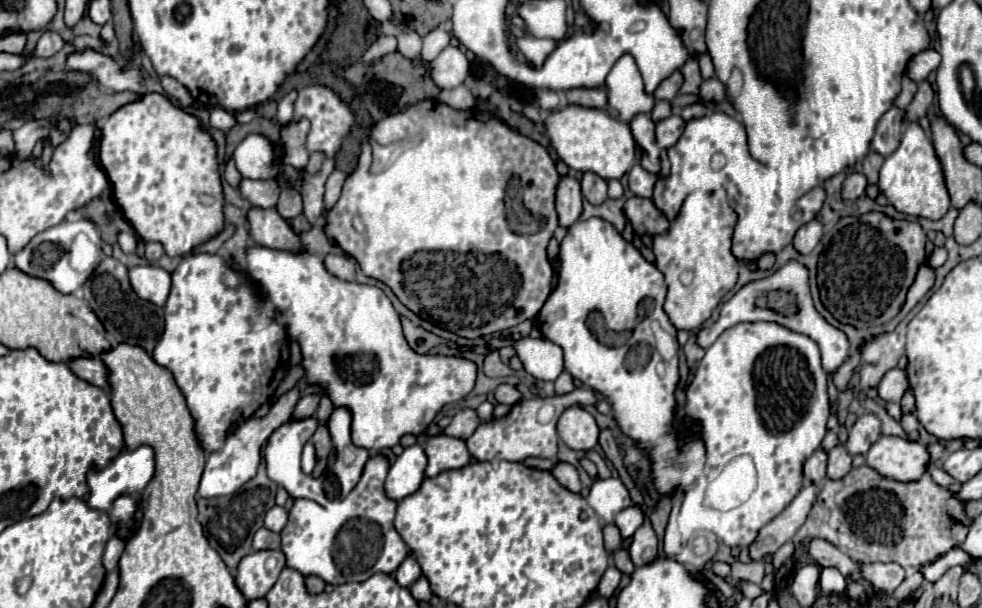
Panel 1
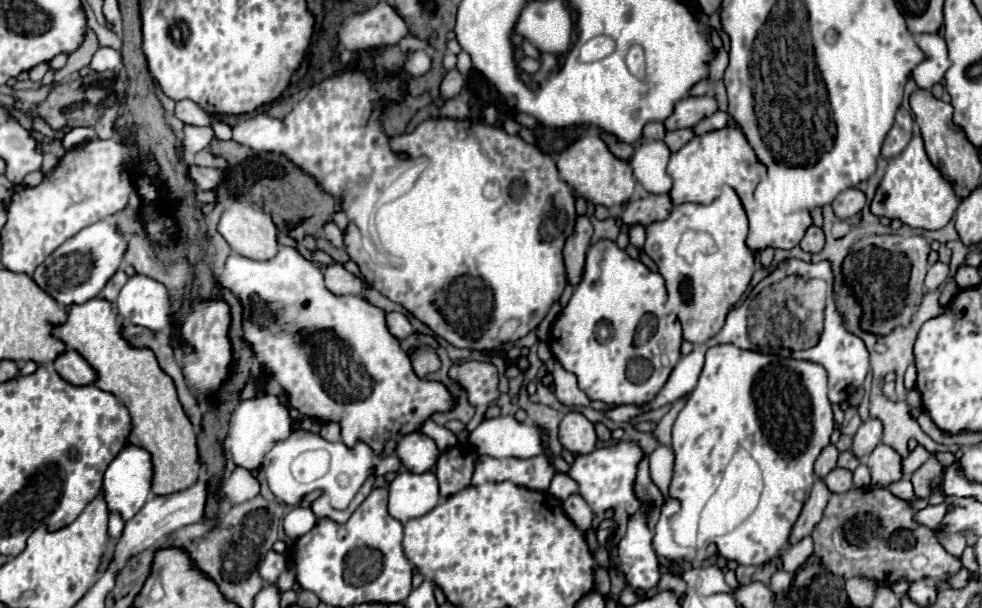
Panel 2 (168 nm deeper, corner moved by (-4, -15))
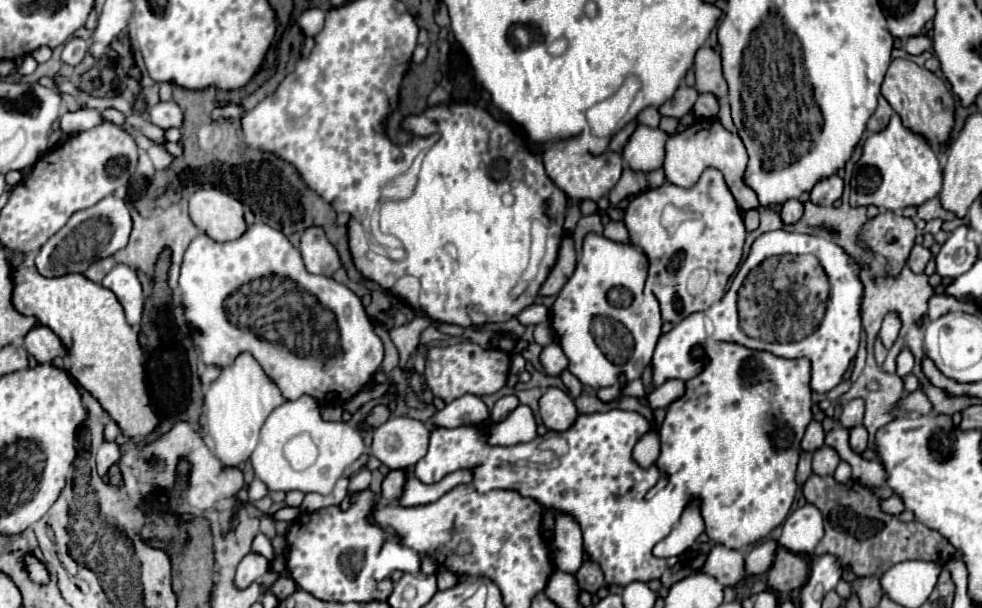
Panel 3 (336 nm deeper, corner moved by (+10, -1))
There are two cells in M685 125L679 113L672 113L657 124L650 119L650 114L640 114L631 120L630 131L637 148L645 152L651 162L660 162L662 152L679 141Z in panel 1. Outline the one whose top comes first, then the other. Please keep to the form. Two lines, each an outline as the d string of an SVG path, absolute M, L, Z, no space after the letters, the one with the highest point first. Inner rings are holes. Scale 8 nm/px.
M672 113L669 117L659 121L659 123L656 124L655 136L657 146L660 150L665 151L673 147L681 138L685 125L686 122L680 117L679 113Z
M640 114L631 120L630 131L635 138L637 148L649 156L651 162L660 162L662 150L657 146L655 136L656 124L650 119L650 114Z

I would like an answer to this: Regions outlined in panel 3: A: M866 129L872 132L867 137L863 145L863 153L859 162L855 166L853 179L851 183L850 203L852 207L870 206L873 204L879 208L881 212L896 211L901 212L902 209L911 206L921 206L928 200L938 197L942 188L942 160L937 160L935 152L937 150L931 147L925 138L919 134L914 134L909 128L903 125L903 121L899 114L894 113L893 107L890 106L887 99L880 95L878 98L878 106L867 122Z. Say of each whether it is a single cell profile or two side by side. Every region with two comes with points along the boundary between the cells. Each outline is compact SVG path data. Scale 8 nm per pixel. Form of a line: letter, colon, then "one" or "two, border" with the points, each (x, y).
A: two, border (893, 112), (885, 127), (873, 133)

